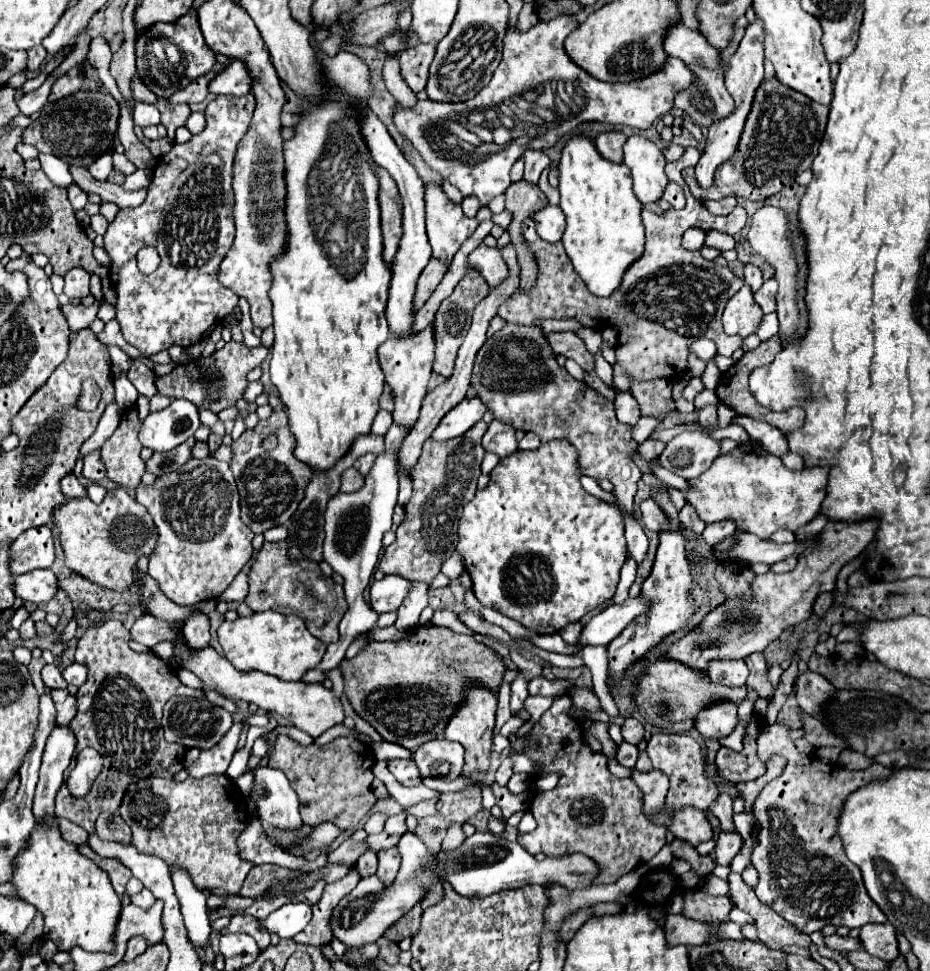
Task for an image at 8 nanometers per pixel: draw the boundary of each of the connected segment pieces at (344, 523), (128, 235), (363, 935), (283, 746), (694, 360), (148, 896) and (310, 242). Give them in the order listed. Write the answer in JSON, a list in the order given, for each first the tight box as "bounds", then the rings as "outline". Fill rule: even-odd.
[{"bounds":[301,424,409,682],"outline":[[[391,424],[387,436],[385,436],[385,454],[377,456],[375,466],[371,468],[369,476],[365,478],[365,486],[355,492],[355,494],[339,494],[335,498],[331,498],[327,512],[325,512],[325,544],[323,544],[323,552],[325,552],[325,560],[331,564],[331,568],[335,572],[339,572],[345,578],[345,598],[349,604],[347,614],[343,616],[341,624],[339,624],[339,632],[341,638],[339,642],[327,646],[327,652],[321,660],[321,664],[313,670],[309,670],[301,682],[323,682],[325,680],[325,672],[331,668],[337,668],[339,662],[345,656],[345,650],[349,648],[349,644],[361,634],[372,630],[379,620],[377,612],[371,612],[368,603],[363,600],[363,590],[369,584],[371,574],[375,572],[377,566],[377,558],[381,552],[381,538],[383,534],[391,528],[391,514],[393,508],[397,504],[397,462],[395,462],[395,454],[401,448],[401,442],[405,440],[405,434],[409,430],[407,428],[399,428],[397,424]]]},{"bounds":[105,94,255,356],"outline":[[[247,94],[247,96],[215,96],[215,98],[207,104],[207,110],[205,110],[205,118],[207,118],[205,130],[203,130],[201,134],[193,136],[193,138],[191,138],[189,142],[185,142],[185,144],[175,144],[167,156],[161,156],[161,158],[159,158],[159,162],[157,162],[157,166],[155,166],[155,170],[153,170],[153,180],[151,180],[151,184],[149,184],[149,188],[147,188],[147,200],[145,200],[145,204],[141,204],[139,208],[121,208],[121,210],[117,212],[115,222],[109,226],[109,230],[107,230],[107,234],[105,234],[105,250],[107,250],[109,256],[111,256],[111,274],[109,274],[109,276],[111,276],[111,282],[113,282],[115,290],[117,290],[117,322],[121,324],[121,334],[123,334],[123,338],[125,338],[131,346],[139,348],[145,356],[157,354],[157,352],[161,352],[161,350],[169,350],[173,344],[187,348],[187,346],[193,346],[193,344],[201,342],[203,336],[205,336],[205,332],[207,332],[213,324],[223,322],[223,318],[229,316],[229,314],[233,312],[233,308],[237,306],[239,296],[235,296],[235,292],[231,292],[229,288],[223,288],[223,286],[219,284],[217,272],[215,272],[213,266],[215,266],[215,264],[221,264],[221,260],[225,258],[225,254],[227,254],[227,250],[231,248],[233,238],[235,238],[235,222],[233,222],[233,202],[235,202],[235,200],[233,200],[233,190],[231,190],[233,158],[235,158],[235,148],[237,148],[239,140],[243,138],[243,134],[247,132],[247,124],[249,124],[251,118],[253,118],[253,110],[255,110],[255,96],[253,96],[253,94]],[[143,246],[153,246],[153,248],[157,248],[157,252],[159,252],[159,256],[161,256],[159,268],[157,268],[153,274],[149,274],[149,276],[145,276],[145,274],[139,272],[137,260],[135,260],[137,252],[139,252]]]},{"bounds":[333,832,595,946],"outline":[[[411,832],[403,834],[405,856],[401,858],[401,868],[397,878],[387,886],[377,876],[363,878],[357,888],[345,896],[333,912],[333,936],[337,936],[347,946],[363,946],[377,942],[389,926],[403,918],[415,904],[427,898],[435,882],[449,882],[453,890],[461,896],[485,898],[505,888],[521,888],[527,884],[557,882],[565,888],[587,888],[591,886],[591,876],[595,876],[595,864],[587,856],[569,856],[567,860],[545,858],[537,862],[519,842],[509,842],[491,832],[475,832],[457,850],[439,850],[431,854],[429,848]]]},{"bounds":[269,734,377,832],"outline":[[[281,734],[269,764],[283,770],[291,782],[291,788],[297,792],[303,824],[317,826],[323,822],[333,822],[343,832],[355,828],[377,802],[371,792],[371,768],[375,764],[373,750],[369,744],[363,744],[351,736],[339,736],[325,746],[303,746]]]},{"bounds":[687,354,705,378],"outline":[[[689,354],[689,368],[687,368],[687,372],[691,376],[697,376],[699,378],[705,372],[705,362],[701,358],[697,358],[695,354]]]},{"bounds":[131,888,155,908],"outline":[[[143,888],[139,894],[131,896],[131,904],[141,906],[141,908],[149,908],[153,902],[155,902],[155,896],[153,896],[153,894],[151,894],[147,888]]]},{"bounds":[271,52,391,472],"outline":[[[339,52],[339,56],[321,56],[321,64],[325,68],[325,78],[329,82],[331,100],[321,102],[319,106],[309,106],[309,110],[301,112],[297,122],[295,122],[295,138],[283,144],[285,152],[285,164],[287,164],[287,226],[289,226],[289,238],[287,238],[287,250],[281,254],[273,264],[273,286],[271,286],[271,300],[273,300],[273,320],[275,320],[275,342],[271,348],[271,382],[279,390],[279,398],[283,400],[287,408],[287,418],[289,418],[289,430],[295,438],[295,458],[315,472],[327,472],[331,466],[335,466],[353,446],[355,438],[361,434],[371,432],[373,418],[379,412],[379,396],[383,392],[383,372],[377,362],[377,348],[383,344],[383,340],[389,338],[389,328],[387,328],[387,318],[383,316],[383,308],[387,304],[387,284],[391,278],[391,272],[387,272],[387,264],[381,258],[381,220],[379,220],[379,202],[377,202],[377,178],[373,174],[373,160],[371,154],[367,152],[367,146],[363,144],[363,138],[359,136],[359,128],[355,124],[355,118],[351,114],[351,104],[355,102],[365,102],[371,90],[369,84],[369,68],[359,60],[357,56],[349,52]]]}]

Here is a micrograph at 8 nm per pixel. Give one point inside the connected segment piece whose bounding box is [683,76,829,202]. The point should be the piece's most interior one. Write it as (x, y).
(783, 131)

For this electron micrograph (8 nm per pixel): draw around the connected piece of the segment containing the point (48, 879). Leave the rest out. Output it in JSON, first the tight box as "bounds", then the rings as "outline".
{"bounds":[11,818,121,952],"outline":[[[57,818],[51,820],[51,824],[35,824],[35,832],[31,834],[31,848],[19,852],[19,864],[15,866],[15,876],[11,882],[17,886],[19,896],[43,914],[45,936],[49,936],[59,950],[69,952],[73,946],[79,946],[87,952],[115,952],[113,936],[121,914],[121,898],[115,894],[107,872],[99,870],[89,858],[81,856],[75,844],[69,844],[61,838],[57,830]]]}

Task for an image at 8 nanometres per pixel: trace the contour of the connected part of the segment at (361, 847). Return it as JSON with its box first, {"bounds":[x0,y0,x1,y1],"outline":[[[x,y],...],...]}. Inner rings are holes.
{"bounds":[329,840,367,862],"outline":[[[345,840],[337,852],[329,854],[329,862],[353,862],[367,850],[367,842],[355,842],[355,840]]]}

